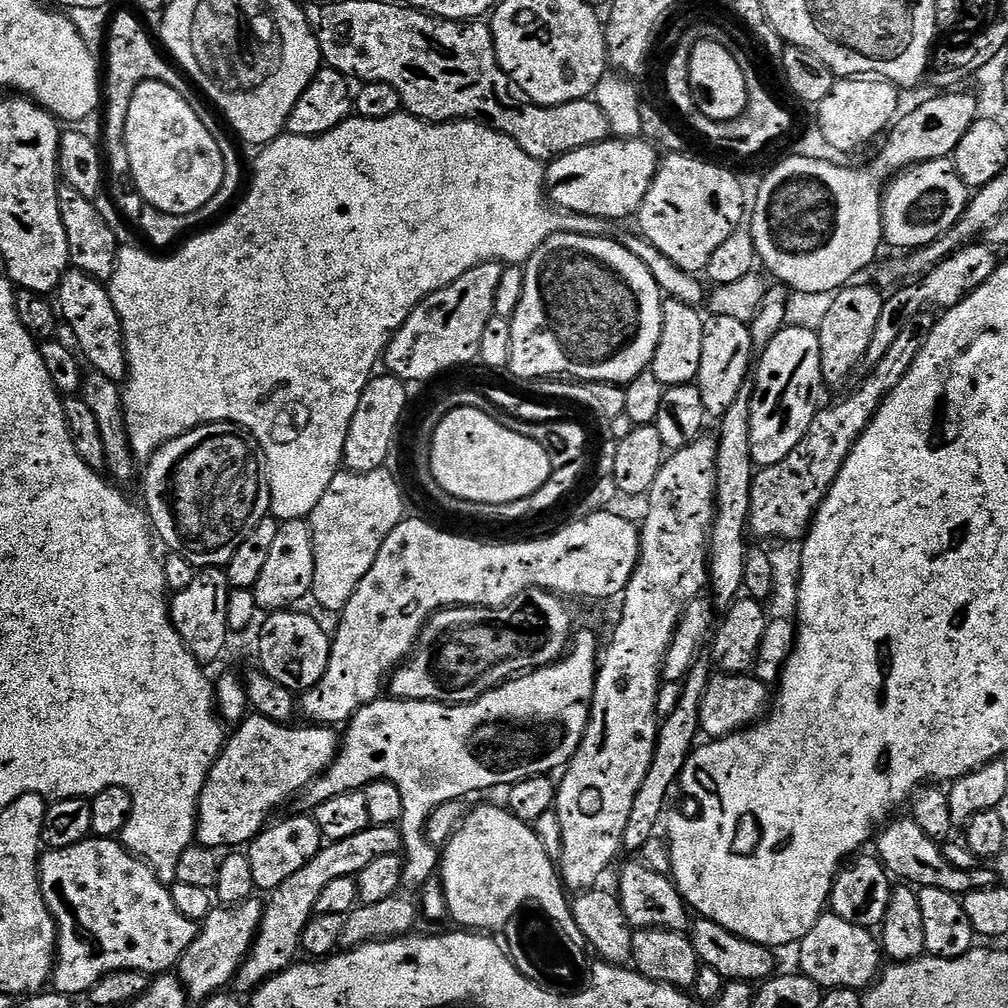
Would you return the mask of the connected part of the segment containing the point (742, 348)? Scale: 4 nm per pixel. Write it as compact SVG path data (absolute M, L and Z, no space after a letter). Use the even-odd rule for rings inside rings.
M713 315L705 319L702 362L698 366L694 383L702 394L702 406L709 417L724 416L726 410L734 406L734 398L738 398L738 390L742 390L742 386L749 383L753 368L754 349L751 327L735 318Z

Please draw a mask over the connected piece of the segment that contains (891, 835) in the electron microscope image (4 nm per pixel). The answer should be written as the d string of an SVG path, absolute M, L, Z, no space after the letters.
M912 818L900 819L893 819L883 825L874 840L875 855L893 877L901 876L904 879L901 881L909 885L946 890L958 897L963 897L965 892L997 887L998 880L995 874L988 869L991 867L977 866L968 872L963 872L950 866L950 862L946 862L941 845L928 838L922 832L921 826L916 825Z

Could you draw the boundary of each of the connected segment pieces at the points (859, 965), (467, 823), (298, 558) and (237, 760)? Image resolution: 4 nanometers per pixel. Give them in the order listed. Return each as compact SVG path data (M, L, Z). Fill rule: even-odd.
M831 912L820 916L814 929L800 941L798 951L799 971L824 990L866 990L875 983L884 962L879 941L869 929L854 926Z
M484 804L475 806L460 824L460 828L448 840L441 855L441 884L446 894L449 917L459 927L479 932L492 932L492 924L500 924L504 920L508 924L517 917L526 904L536 904L543 914L560 931L559 937L575 951L583 951L587 944L585 936L574 921L572 907L563 881L559 877L555 861L549 858L542 842L539 841L535 829L520 820L505 807Z
M307 519L286 520L280 524L278 534L270 549L266 567L258 578L254 593L257 609L268 608L269 613L291 609L303 596L307 597L314 582L314 542L312 527Z
M249 715L227 737L220 757L202 786L196 811L195 843L213 850L247 846L264 831L268 815L300 793L334 762L338 736L328 726L296 728L276 724L265 716Z

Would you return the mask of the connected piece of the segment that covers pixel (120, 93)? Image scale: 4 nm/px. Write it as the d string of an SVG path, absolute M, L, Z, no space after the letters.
M128 12L118 13L117 16L113 18L112 25L108 28L108 72L106 68L106 75L102 80L102 113L104 112L104 144L102 140L102 148L106 153L108 164L116 160L116 166L111 171L116 174L128 172L128 151L126 150L126 138L124 137L124 131L126 130L126 114L130 110L130 98L134 98L134 90L138 90L138 86L142 86L151 80L154 82L162 82L166 86L170 86L174 90L182 92L186 98L186 102L198 114L198 118L203 124L205 124L207 120L215 120L208 129L211 130L212 135L215 136L218 142L218 150L222 150L222 158L224 159L222 186L218 190L218 194L214 194L214 198L210 198L210 202L206 202L206 206L202 206L202 210L194 210L194 214L166 214L157 208L141 207L140 228L138 224L139 235L143 237L143 239L145 236L145 238L153 244L153 246L151 245L153 249L168 250L173 246L179 245L185 238L207 229L209 225L219 221L221 217L229 211L230 205L241 195L240 156L236 153L235 146L232 145L233 137L229 135L225 125L218 119L217 113L210 107L209 101L197 91L187 75L181 74L169 63L165 53L158 47L157 41L155 39L153 40L154 41L148 37L147 30L140 25L139 18L131 16Z

